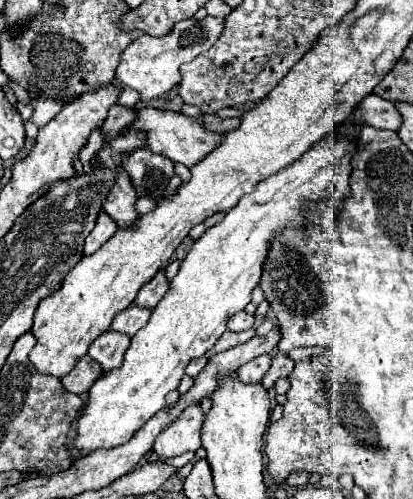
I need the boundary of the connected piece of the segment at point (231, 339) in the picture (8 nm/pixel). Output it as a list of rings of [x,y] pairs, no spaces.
[[[249,328],[249,330],[243,330],[243,332],[231,332],[231,330],[227,330],[205,356],[211,358],[211,356],[215,356],[215,354],[219,354],[223,350],[229,350],[229,348],[237,346],[237,344],[245,344],[251,336],[255,336],[255,328]]]

